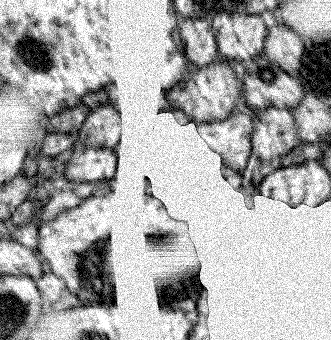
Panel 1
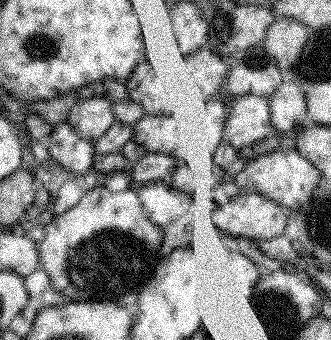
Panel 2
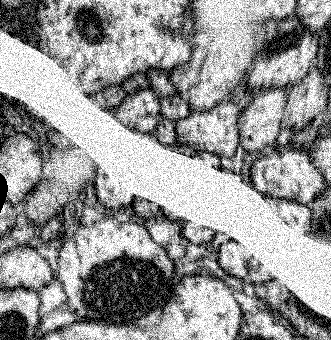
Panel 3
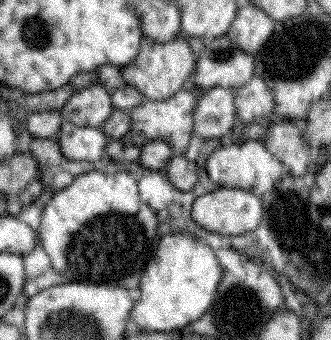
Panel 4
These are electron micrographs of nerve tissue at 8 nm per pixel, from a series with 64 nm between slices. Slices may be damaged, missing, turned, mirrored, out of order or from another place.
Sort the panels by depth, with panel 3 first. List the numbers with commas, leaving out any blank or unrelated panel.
3, 4, 1, 2

